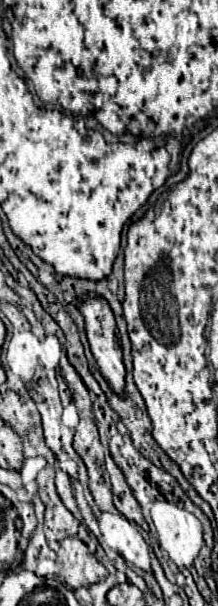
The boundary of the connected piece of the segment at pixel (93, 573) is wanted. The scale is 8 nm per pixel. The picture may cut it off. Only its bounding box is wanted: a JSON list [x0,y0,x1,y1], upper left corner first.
[56,537,108,589]

